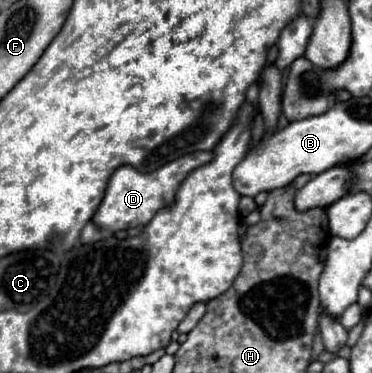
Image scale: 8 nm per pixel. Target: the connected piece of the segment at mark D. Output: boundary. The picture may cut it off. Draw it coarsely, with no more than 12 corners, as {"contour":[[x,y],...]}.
{"contour":[[213,152],[185,154],[149,174],[117,168],[93,222],[147,226]]}

